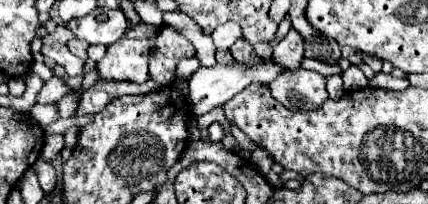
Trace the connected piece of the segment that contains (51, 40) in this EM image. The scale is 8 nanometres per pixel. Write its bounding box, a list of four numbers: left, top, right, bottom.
[42,24,84,76]

